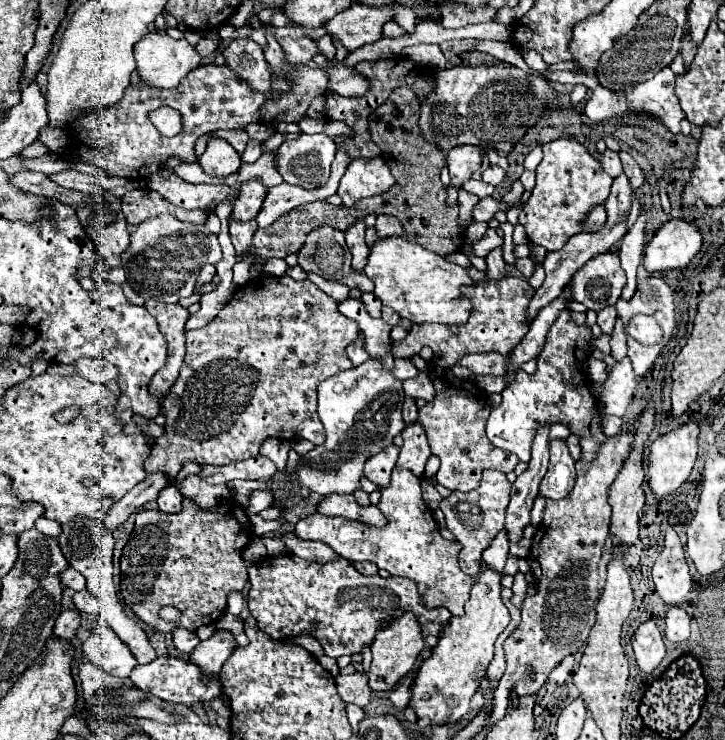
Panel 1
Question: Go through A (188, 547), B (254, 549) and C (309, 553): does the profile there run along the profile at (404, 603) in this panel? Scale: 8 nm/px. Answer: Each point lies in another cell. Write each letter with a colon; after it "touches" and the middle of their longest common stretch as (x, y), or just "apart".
A: touches (247, 572)
B: touches (256, 561)
C: touches (311, 560)

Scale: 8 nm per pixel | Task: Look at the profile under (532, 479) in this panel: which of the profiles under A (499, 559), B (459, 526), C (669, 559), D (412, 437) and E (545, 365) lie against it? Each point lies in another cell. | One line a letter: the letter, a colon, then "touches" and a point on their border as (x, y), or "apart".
A: touches (507, 535)
B: touches (507, 506)
C: apart
D: apart
E: touches (533, 439)

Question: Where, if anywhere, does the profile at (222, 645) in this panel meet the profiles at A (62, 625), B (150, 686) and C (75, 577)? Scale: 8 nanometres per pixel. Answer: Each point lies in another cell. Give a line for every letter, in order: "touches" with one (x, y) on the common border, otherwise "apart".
A: apart
B: touches (202, 669)
C: apart

